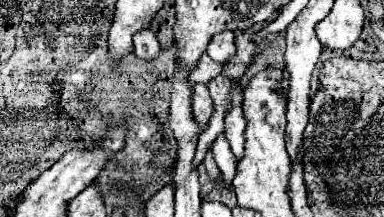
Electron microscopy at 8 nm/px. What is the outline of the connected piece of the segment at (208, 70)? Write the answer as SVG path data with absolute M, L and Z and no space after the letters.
M204 53L204 55L200 57L200 63L196 63L196 67L192 69L190 79L192 79L194 83L204 83L204 85L208 85L208 81L214 79L216 75L220 75L220 71L222 71L222 65L216 63L216 61L212 61L212 59Z

